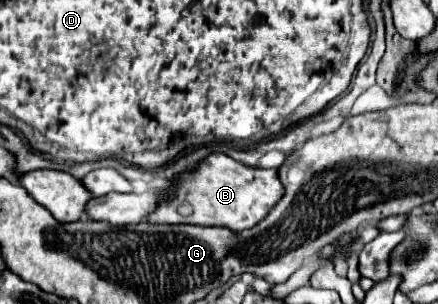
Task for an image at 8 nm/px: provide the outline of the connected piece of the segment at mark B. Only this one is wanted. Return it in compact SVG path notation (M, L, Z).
M211 154L199 164L199 168L185 172L179 182L169 188L169 194L169 200L149 216L149 222L223 226L231 232L243 232L263 220L267 212L283 198L283 184L277 170L253 168L235 162L225 154Z

